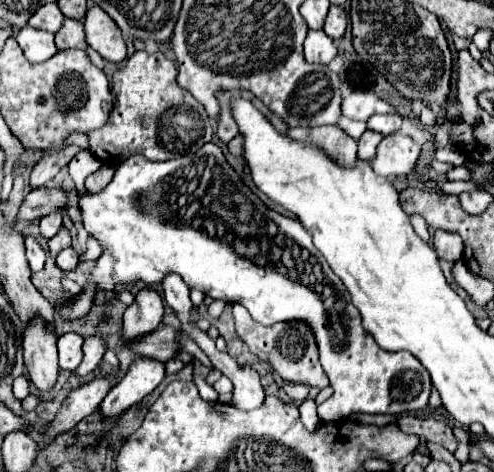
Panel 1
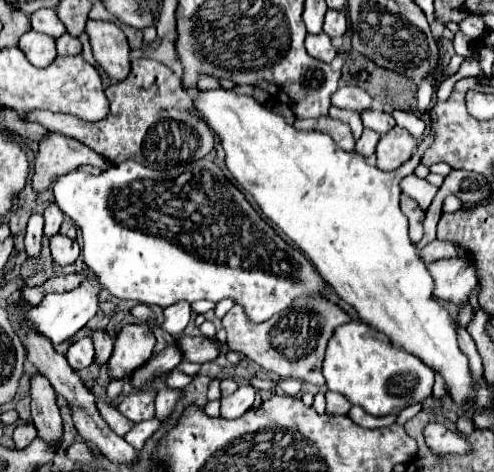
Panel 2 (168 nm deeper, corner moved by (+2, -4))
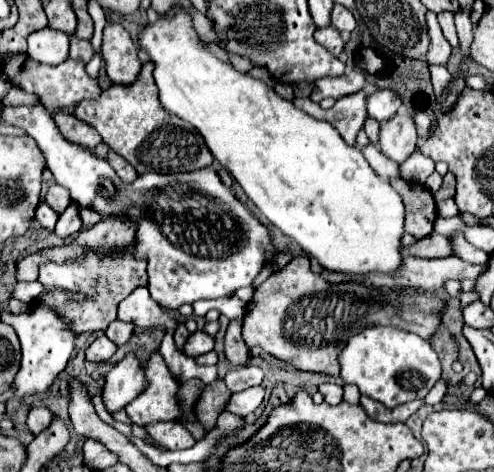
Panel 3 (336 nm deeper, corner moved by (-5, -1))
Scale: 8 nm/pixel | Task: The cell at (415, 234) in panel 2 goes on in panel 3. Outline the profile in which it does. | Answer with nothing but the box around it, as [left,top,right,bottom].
[390,179,436,239]

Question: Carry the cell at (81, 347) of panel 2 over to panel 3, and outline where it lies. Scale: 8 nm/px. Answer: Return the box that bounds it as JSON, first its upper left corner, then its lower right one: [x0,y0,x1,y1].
[86,335,116,363]

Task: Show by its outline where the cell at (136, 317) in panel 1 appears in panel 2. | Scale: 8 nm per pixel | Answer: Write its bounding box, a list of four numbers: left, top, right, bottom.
[107,324,155,380]

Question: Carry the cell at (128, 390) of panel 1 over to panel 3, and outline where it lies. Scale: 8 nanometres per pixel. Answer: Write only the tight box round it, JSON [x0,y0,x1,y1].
[182,331,214,357]

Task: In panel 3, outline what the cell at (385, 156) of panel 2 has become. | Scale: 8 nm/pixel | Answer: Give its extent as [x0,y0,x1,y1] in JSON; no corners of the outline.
[380,115,418,163]

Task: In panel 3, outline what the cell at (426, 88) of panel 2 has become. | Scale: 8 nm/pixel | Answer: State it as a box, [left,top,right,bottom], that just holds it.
[426,11,452,65]

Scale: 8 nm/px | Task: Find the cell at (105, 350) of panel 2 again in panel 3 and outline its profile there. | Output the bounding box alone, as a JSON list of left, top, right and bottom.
[106,321,134,345]

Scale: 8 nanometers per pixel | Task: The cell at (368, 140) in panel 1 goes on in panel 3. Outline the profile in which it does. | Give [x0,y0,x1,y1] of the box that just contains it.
[364,117,380,145]

